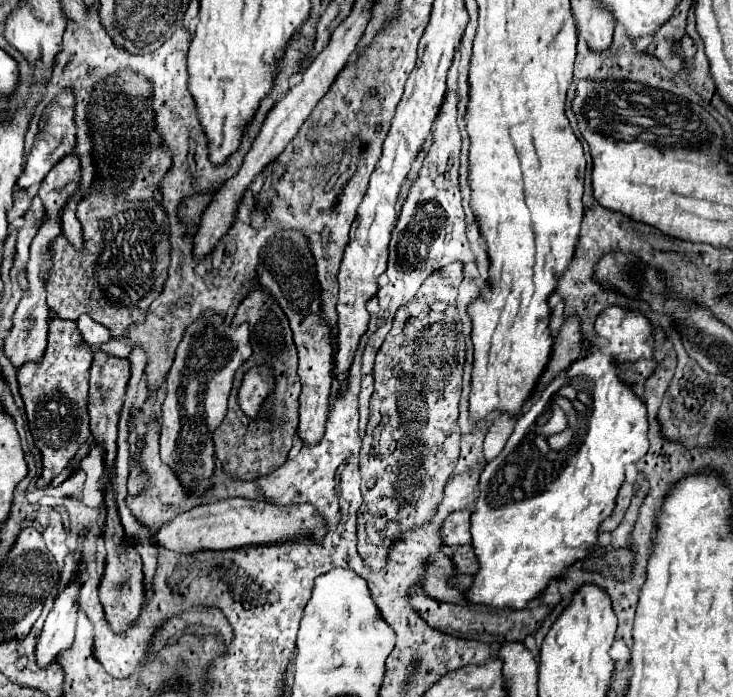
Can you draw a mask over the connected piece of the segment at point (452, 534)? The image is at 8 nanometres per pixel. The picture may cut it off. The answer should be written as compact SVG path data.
M459 510L453 512L445 524L443 524L443 540L447 546L457 546L457 544L469 544L471 542L471 510Z

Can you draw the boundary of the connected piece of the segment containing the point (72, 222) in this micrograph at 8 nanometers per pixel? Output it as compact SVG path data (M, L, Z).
M71 200L61 214L61 224L63 224L63 234L69 240L69 244L73 244L77 250L81 250L81 246L85 246L85 240L81 238L81 224L77 222L75 208L77 208L77 202Z

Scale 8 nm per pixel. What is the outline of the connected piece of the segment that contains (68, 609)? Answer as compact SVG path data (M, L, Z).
M75 574L57 594L55 606L43 624L43 630L37 642L39 666L47 666L51 660L55 660L61 652L65 652L71 646L75 636L77 610L79 610L79 600L77 600L79 592L81 592L81 580L79 580L79 574Z

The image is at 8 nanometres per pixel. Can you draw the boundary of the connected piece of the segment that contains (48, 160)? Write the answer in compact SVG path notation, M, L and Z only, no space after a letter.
M69 88L59 90L59 94L53 98L53 102L47 106L41 124L39 124L39 132L35 136L35 142L31 146L31 152L25 160L25 170L17 182L17 186L21 188L29 188L33 184L39 184L45 174L61 160L65 158L65 154L71 154L77 142L77 126L75 126L75 94Z

